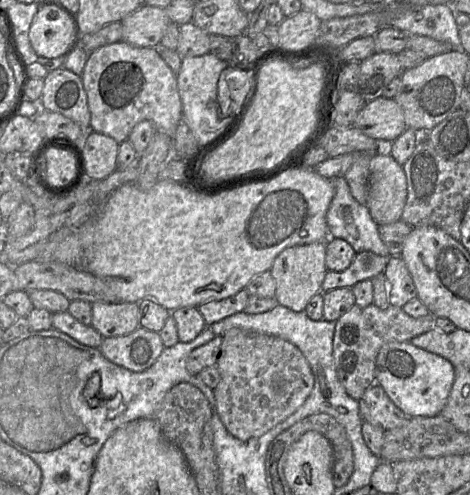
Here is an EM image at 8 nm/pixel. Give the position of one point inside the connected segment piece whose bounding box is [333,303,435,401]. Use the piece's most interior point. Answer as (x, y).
(359, 334)

